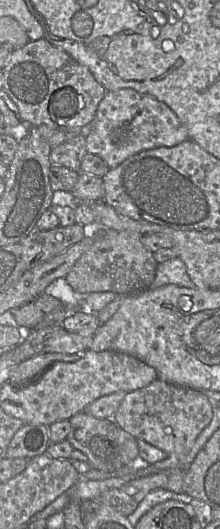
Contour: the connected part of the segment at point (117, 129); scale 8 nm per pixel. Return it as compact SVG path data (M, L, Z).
M130 88L106 91L93 123L94 129L86 136L87 152L101 157L110 169L141 151L173 147L190 139L186 126L169 106Z

